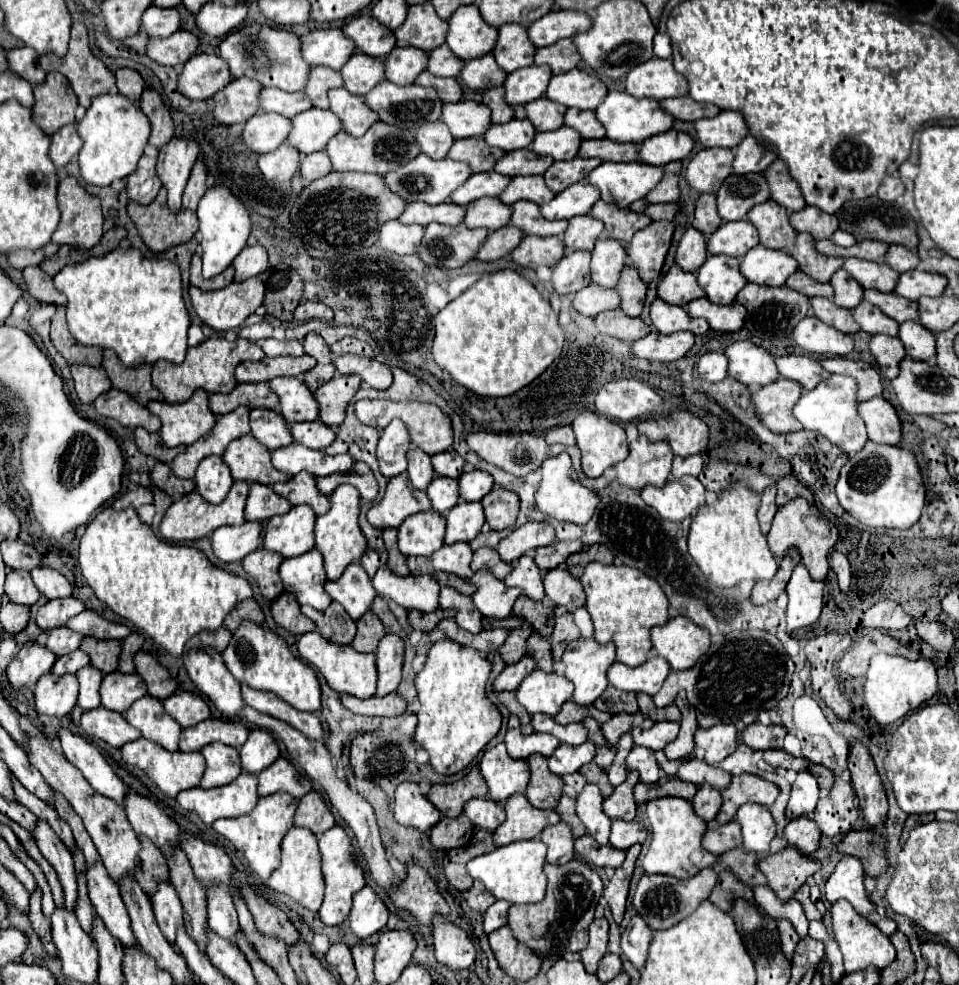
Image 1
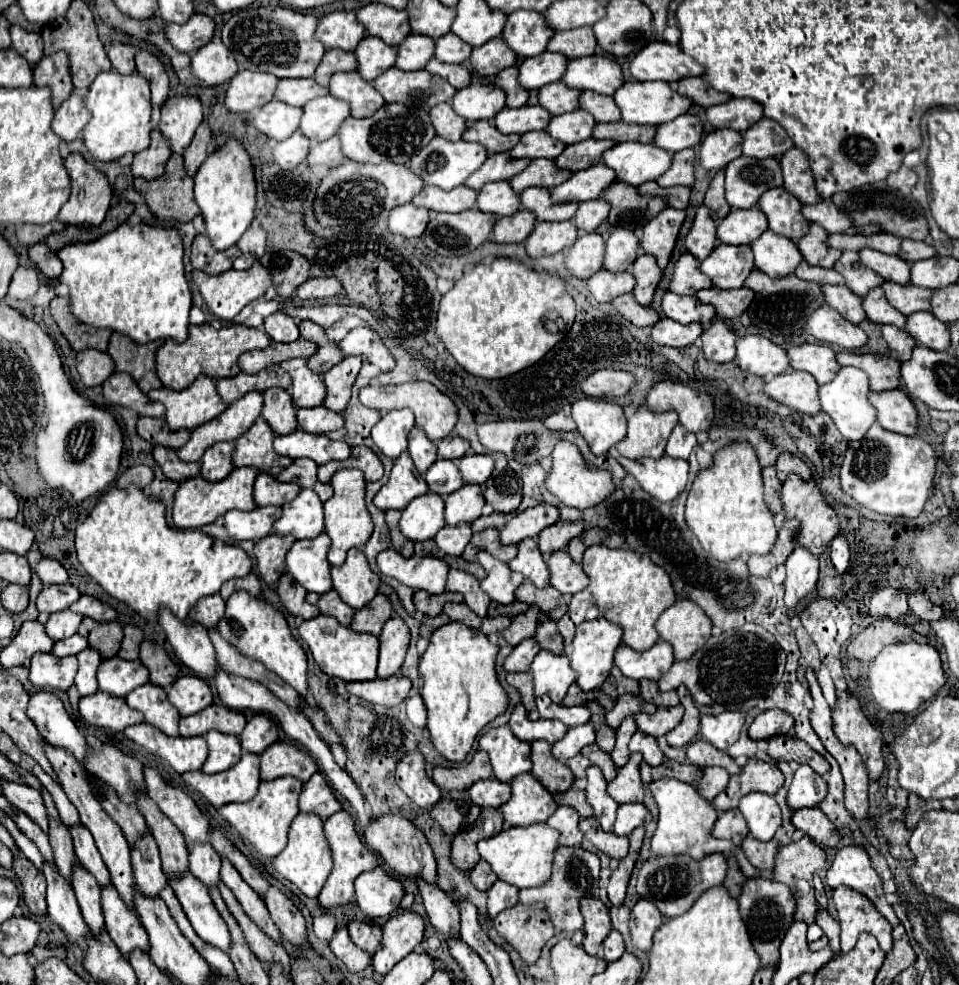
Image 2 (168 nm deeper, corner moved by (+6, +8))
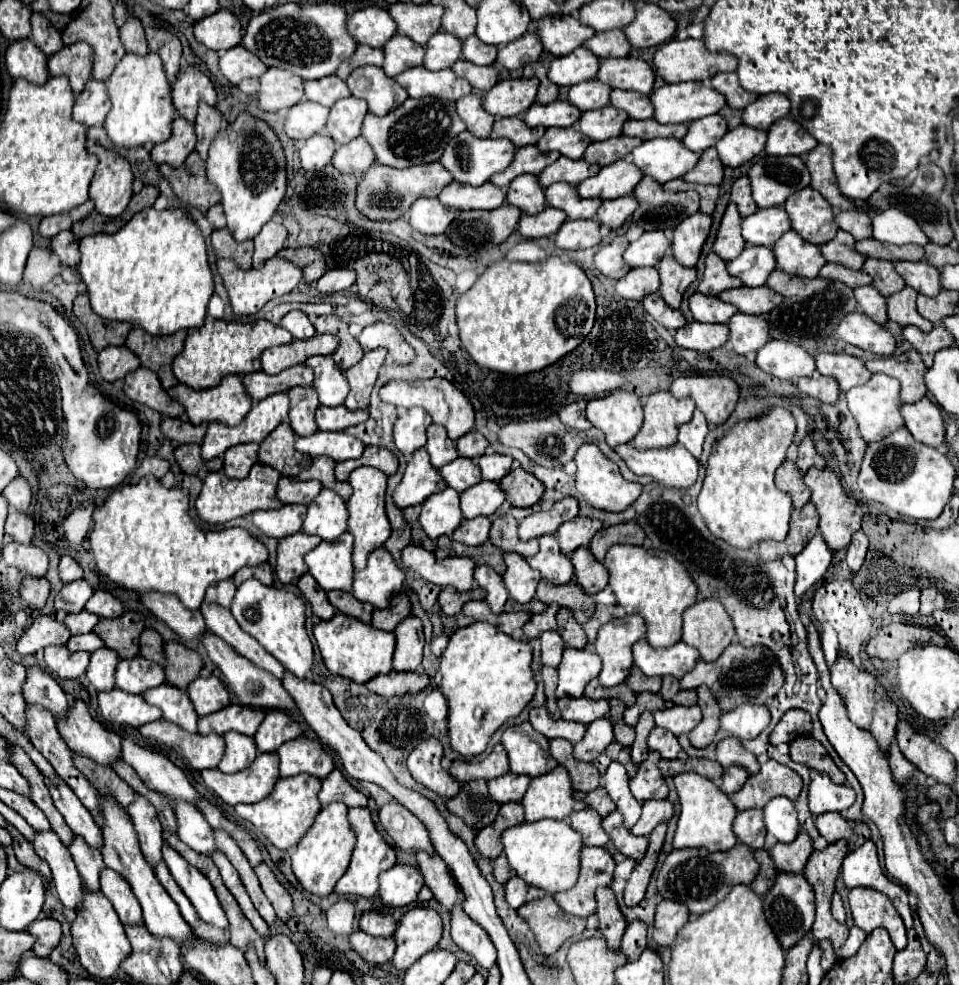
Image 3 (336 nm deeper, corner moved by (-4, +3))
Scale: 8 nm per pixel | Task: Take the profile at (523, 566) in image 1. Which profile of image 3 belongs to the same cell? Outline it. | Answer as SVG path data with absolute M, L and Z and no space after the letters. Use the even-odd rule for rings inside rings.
M544 536L538 538L540 542L540 550L536 556L532 556L528 560L528 564L538 570L542 574L544 580L548 580L550 584L566 584L572 580L574 576L574 568L568 556L560 554L556 536Z

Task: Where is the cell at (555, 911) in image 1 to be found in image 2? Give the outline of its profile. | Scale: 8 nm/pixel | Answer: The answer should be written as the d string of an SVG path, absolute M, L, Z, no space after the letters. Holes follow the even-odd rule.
M558 847L556 857L554 857L552 877L540 887L522 889L520 903L526 903L526 905L544 903L556 931L574 933L574 931L582 929L582 923L584 923L582 913L580 913L580 899L588 895L588 883L590 883L590 891L594 891L598 887L598 873L600 873L598 855L594 855L582 847Z

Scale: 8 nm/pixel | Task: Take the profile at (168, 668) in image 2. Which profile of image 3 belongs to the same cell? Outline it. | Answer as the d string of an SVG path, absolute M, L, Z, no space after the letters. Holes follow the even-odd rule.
M166 642L164 654L166 654L166 664L164 664L166 682L170 686L186 690L188 684L200 674L202 658L194 650L182 646L180 642Z

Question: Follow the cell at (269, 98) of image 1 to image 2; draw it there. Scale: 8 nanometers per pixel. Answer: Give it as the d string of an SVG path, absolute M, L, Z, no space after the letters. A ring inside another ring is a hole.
M280 79L276 99L284 101L288 105L302 107L302 105L306 105L306 101L326 95L326 93L328 93L328 89L318 85L314 79Z

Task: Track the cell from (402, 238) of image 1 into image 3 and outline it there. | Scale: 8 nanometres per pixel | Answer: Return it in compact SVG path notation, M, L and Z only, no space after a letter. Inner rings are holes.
M420 198L420 202L412 204L412 210L408 212L408 222L420 234L436 236L444 234L456 212L458 210L442 206L436 198Z

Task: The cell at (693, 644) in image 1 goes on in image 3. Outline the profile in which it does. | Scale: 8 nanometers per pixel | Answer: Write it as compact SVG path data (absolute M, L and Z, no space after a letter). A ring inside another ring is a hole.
M700 600L682 614L682 642L700 652L700 660L714 662L736 638L732 620L716 600Z

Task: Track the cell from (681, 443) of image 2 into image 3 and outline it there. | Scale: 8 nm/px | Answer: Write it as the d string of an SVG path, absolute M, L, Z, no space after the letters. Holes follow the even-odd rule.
M696 410L692 420L688 424L682 424L680 426L680 434L678 434L678 442L694 456L694 458L700 458L702 454L702 442L708 434L708 424L706 424L706 418Z

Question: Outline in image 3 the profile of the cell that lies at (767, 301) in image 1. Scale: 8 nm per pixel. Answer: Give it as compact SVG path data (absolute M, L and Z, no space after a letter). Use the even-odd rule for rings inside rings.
M774 270L768 276L766 286L784 298L776 310L768 312L770 328L774 330L776 338L792 340L796 344L802 342L802 338L820 340L820 338L830 336L832 330L836 328L836 322L840 322L840 318L844 318L844 314L850 314L856 310L856 300L852 298L852 288L844 286L842 282L832 282L832 280L822 280L822 278L804 280L804 278L784 274L782 270Z

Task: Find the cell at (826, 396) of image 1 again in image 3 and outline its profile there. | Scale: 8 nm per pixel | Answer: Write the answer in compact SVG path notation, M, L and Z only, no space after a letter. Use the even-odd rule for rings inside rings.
M872 374L866 384L854 386L844 392L848 410L852 412L854 420L858 422L858 430L866 442L878 442L880 438L892 434L894 430L898 430L904 424L904 420L900 418L898 392L900 392L900 384L886 374Z

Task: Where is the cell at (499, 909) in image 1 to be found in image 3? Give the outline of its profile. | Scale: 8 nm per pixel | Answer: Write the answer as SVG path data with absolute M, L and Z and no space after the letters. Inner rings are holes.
M514 876L514 878L510 878L508 882L506 882L506 902L514 908L514 910L518 910L522 904L526 904L526 902L530 902L530 900L538 900L538 898L542 898L546 892L544 890L540 890L540 888L530 888L522 878L518 878L518 876Z

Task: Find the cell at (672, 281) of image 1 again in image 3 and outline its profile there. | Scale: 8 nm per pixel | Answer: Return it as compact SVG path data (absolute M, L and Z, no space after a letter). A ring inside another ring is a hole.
M710 252L706 258L704 276L698 286L698 292L706 294L706 296L716 296L722 290L730 290L730 288L738 288L738 286L742 286L742 282L738 278L732 278L730 274L726 274L726 264L714 252Z

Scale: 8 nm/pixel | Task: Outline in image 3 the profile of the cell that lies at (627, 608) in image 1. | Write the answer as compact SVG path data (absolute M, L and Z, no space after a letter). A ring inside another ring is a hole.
M612 546L606 552L604 568L610 574L610 590L626 614L638 614L646 622L646 642L652 648L668 648L680 642L682 612L696 602L696 584L676 558L660 550L646 550L642 546Z

